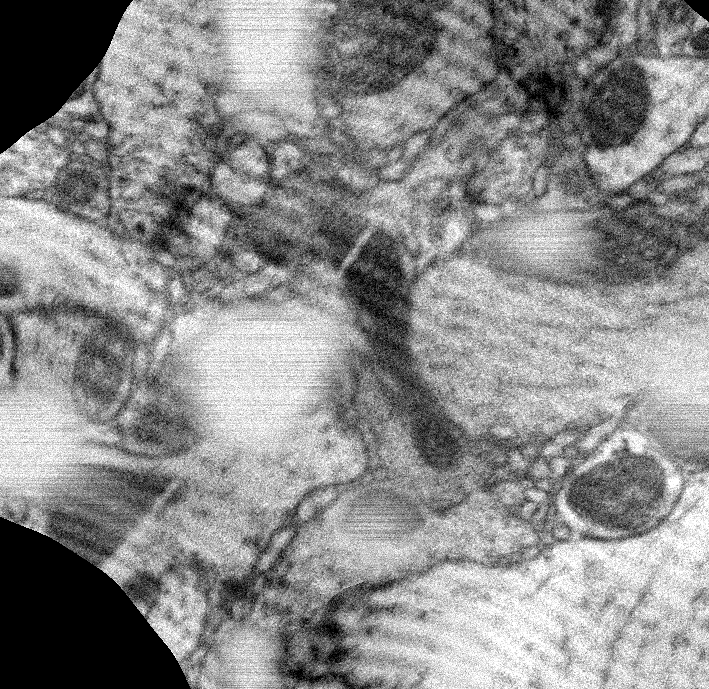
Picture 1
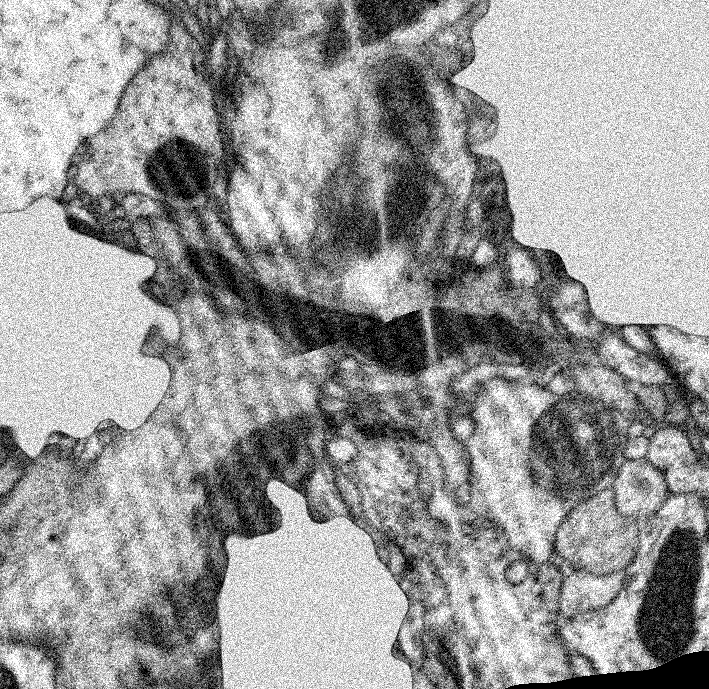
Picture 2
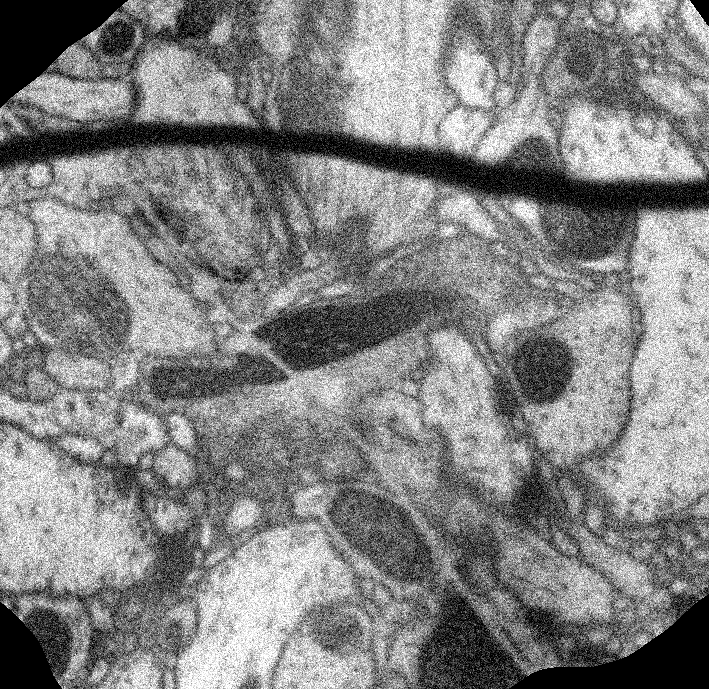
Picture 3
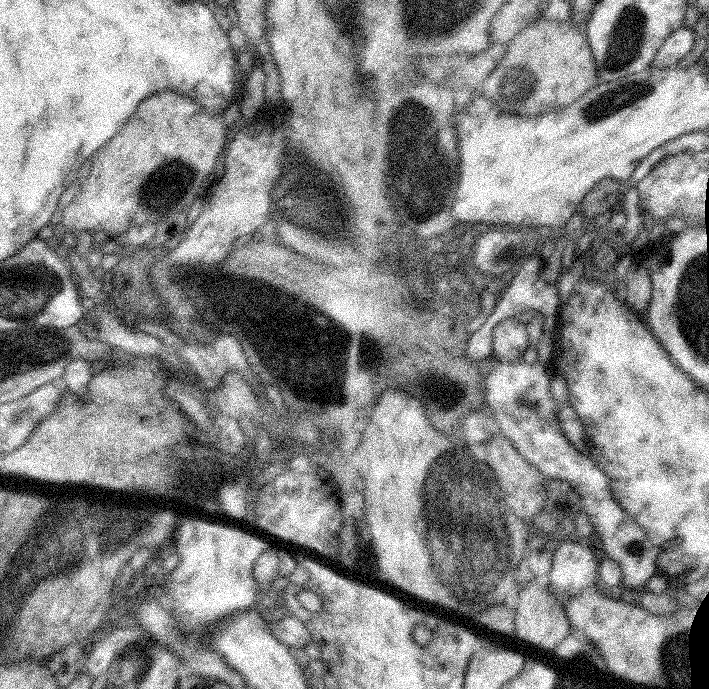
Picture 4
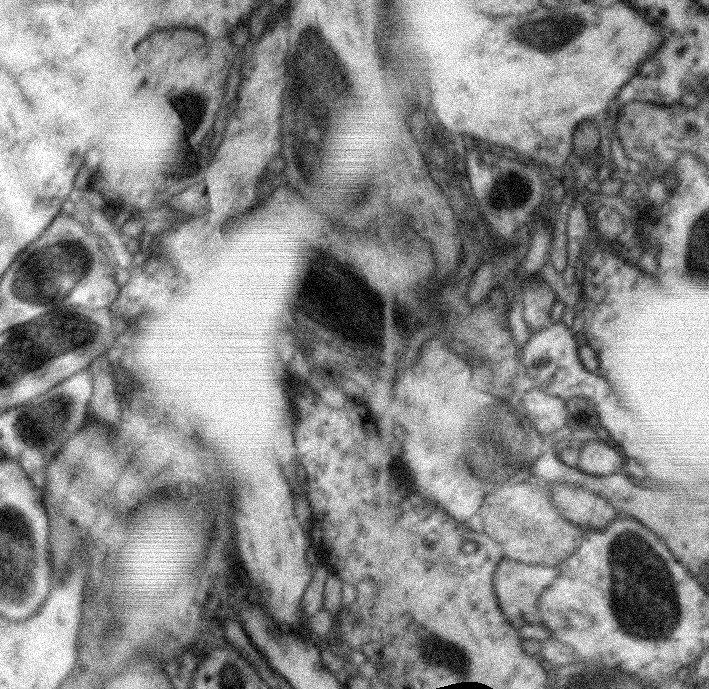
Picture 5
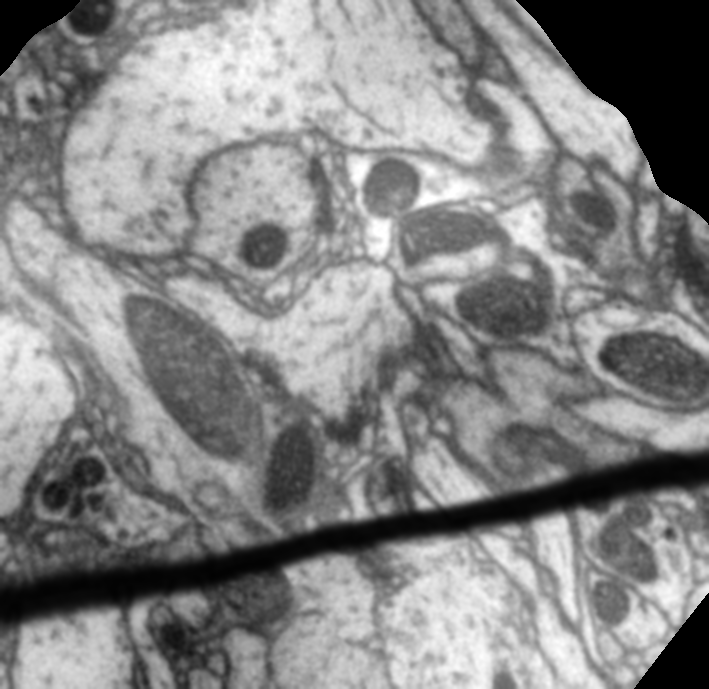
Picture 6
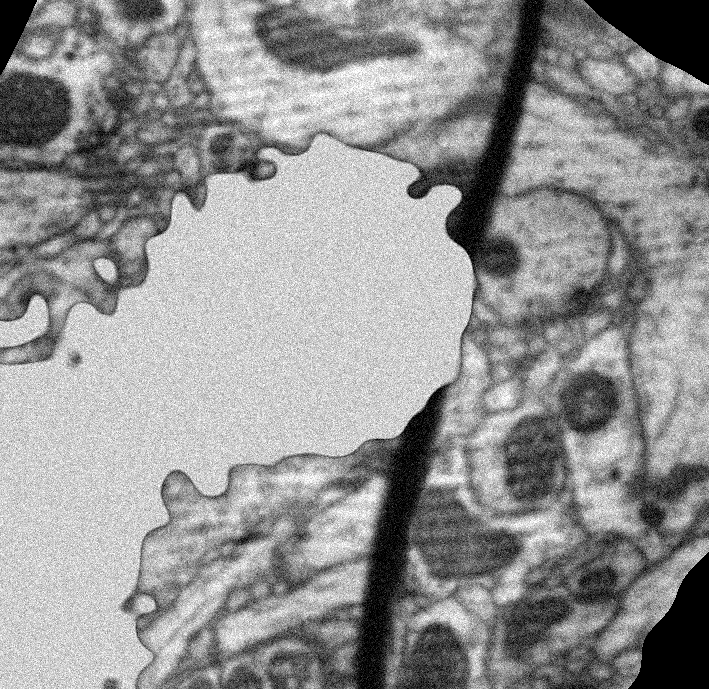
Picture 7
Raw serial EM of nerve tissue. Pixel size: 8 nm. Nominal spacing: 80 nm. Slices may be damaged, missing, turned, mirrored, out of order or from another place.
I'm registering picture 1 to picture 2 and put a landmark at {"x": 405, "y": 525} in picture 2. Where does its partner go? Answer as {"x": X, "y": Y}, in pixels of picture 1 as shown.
{"x": 539, "y": 119}

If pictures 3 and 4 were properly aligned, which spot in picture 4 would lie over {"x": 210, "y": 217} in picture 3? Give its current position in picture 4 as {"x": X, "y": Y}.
{"x": 302, "y": 525}

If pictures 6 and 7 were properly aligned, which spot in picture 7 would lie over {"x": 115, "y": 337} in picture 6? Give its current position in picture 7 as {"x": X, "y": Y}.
{"x": 441, "y": 142}

